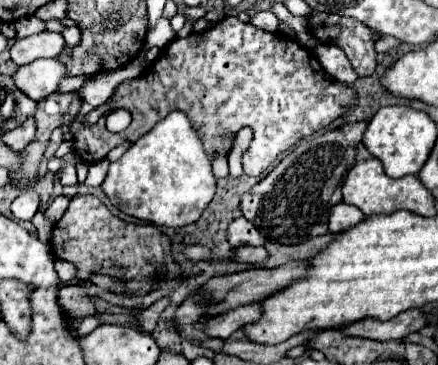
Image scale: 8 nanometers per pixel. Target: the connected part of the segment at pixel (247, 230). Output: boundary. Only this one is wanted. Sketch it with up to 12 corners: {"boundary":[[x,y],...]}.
{"boundary":[[242,216],[226,228],[232,248],[264,246],[264,236]]}

